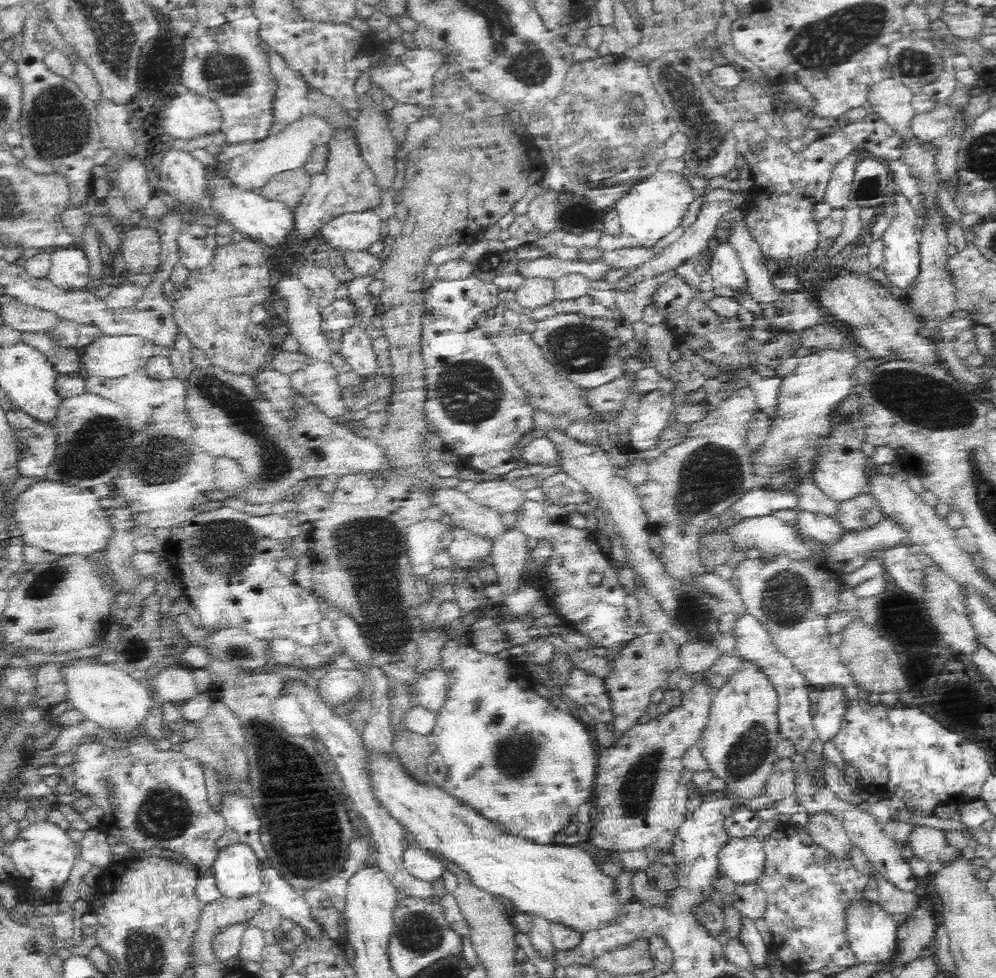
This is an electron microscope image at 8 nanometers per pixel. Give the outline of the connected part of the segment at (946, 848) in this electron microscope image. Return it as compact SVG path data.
M917 826L908 838L908 846L913 857L924 862L950 862L958 856L958 850L952 849L946 841L945 830L927 826Z

